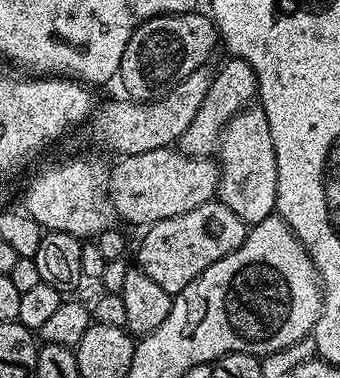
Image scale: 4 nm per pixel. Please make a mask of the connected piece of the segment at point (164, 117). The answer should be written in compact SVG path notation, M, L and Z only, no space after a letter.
M209 65L196 68L192 76L188 76L174 89L163 94L153 102L106 102L97 107L88 119L90 134L98 146L111 150L114 156L152 152L173 147L184 134L188 124L196 117L200 104L204 104L204 96L208 96L208 88L212 88L215 71Z

